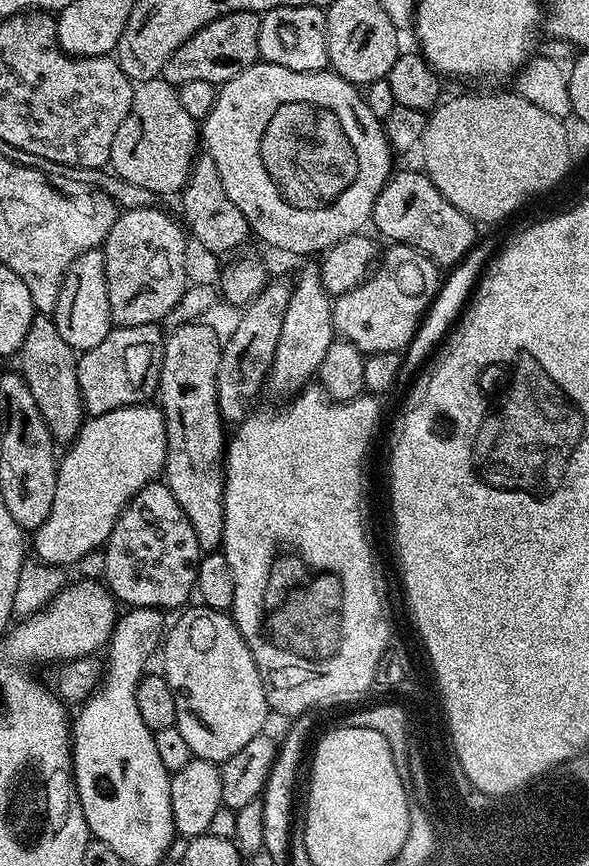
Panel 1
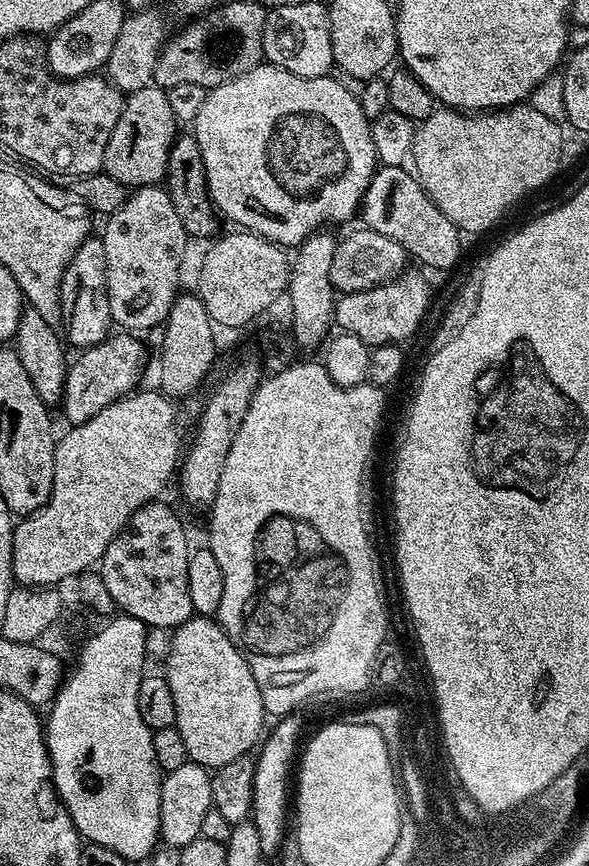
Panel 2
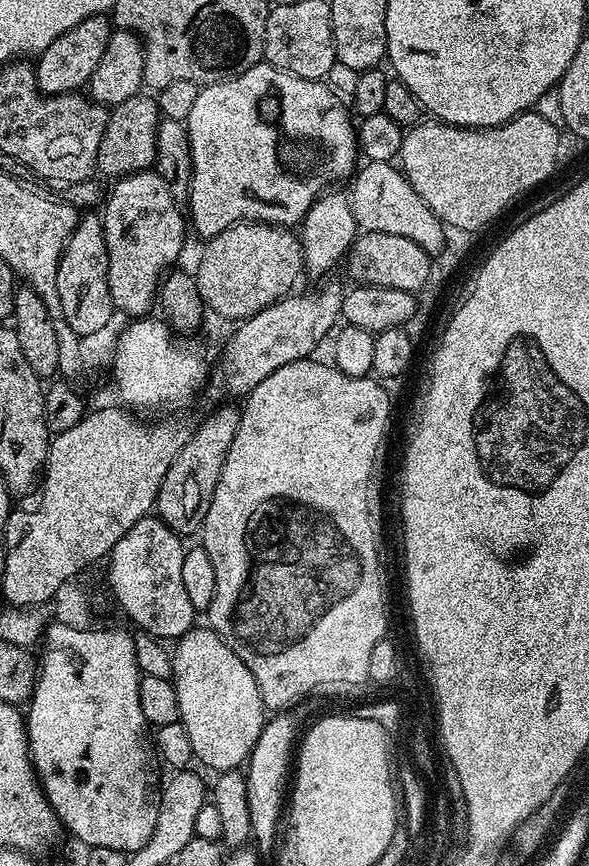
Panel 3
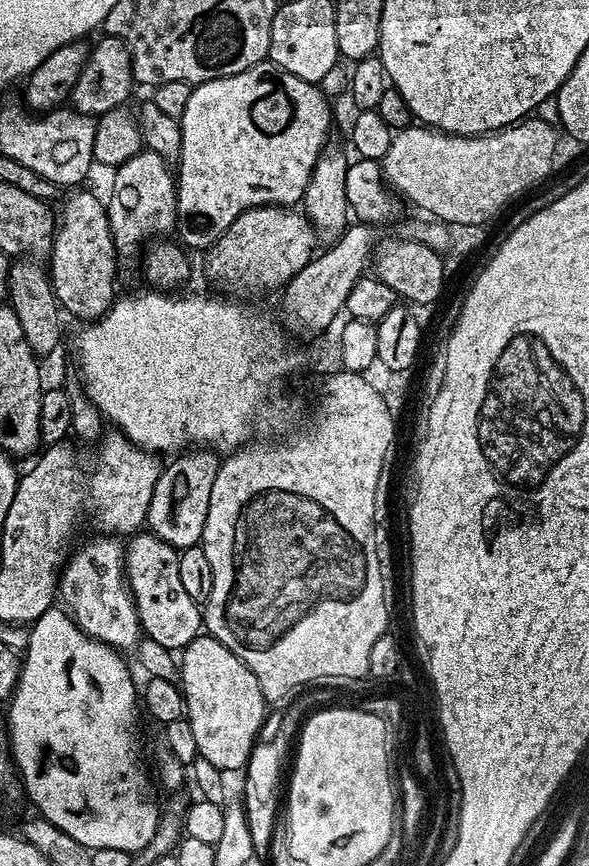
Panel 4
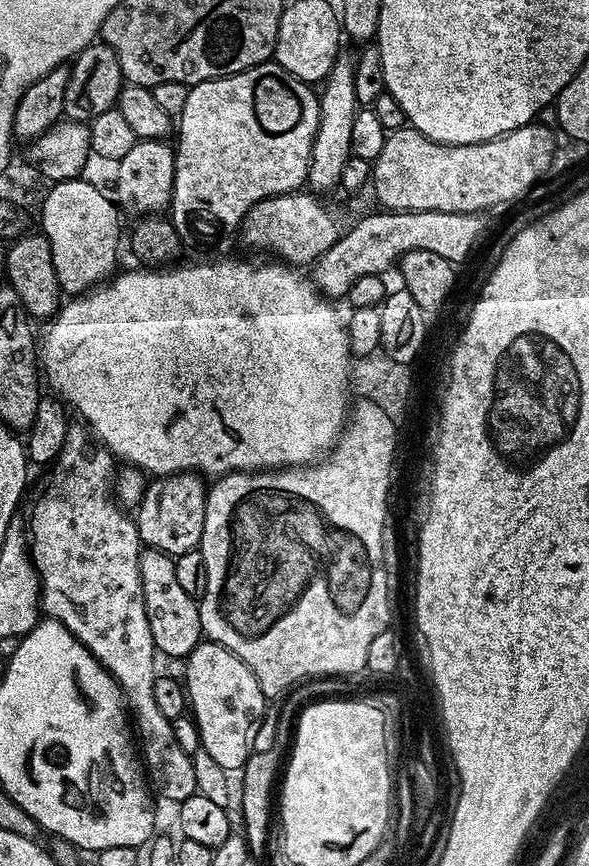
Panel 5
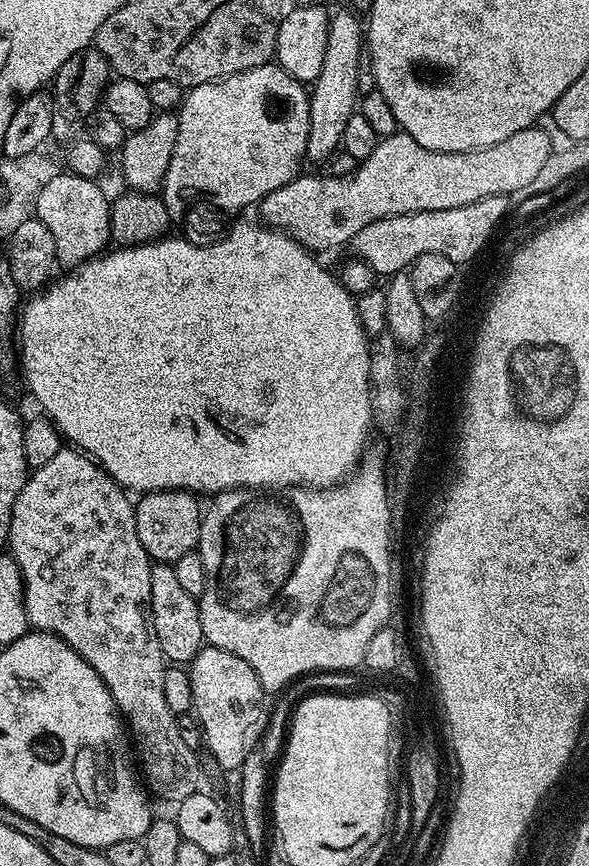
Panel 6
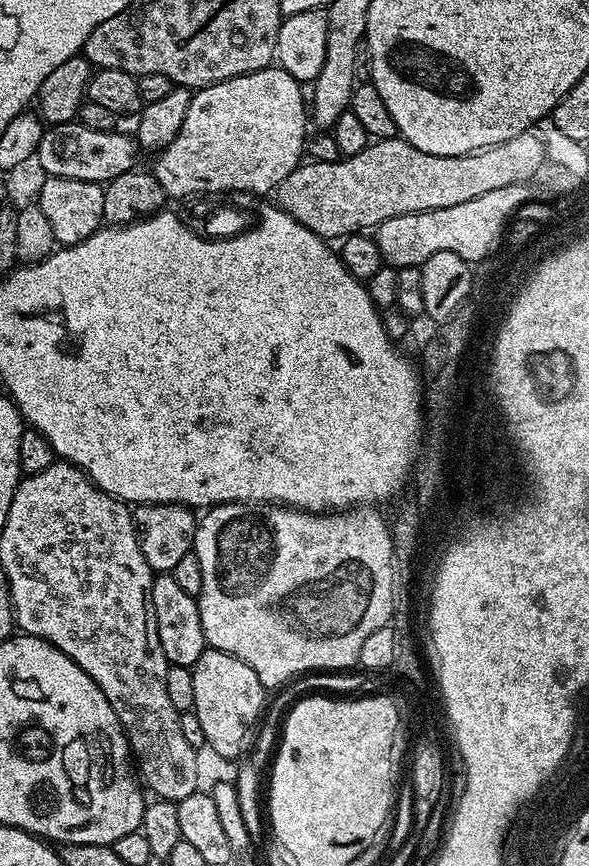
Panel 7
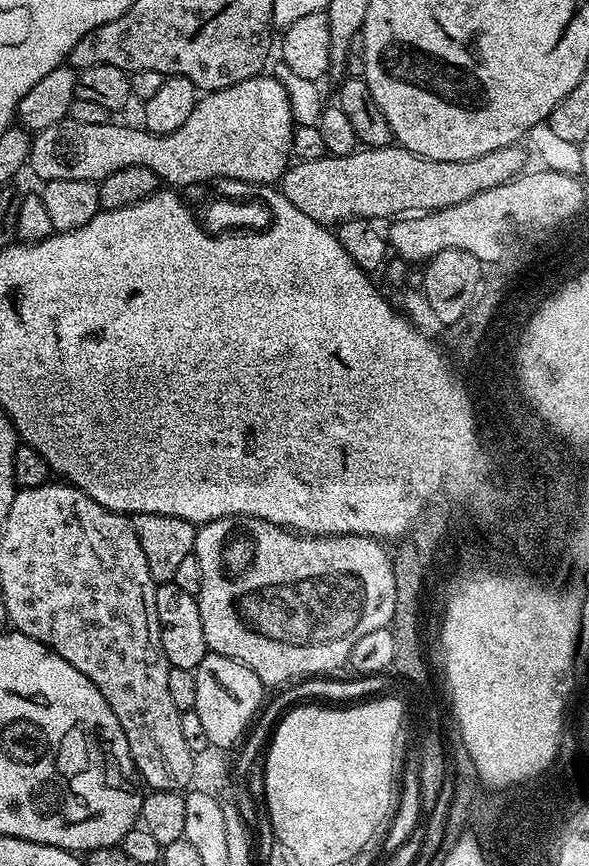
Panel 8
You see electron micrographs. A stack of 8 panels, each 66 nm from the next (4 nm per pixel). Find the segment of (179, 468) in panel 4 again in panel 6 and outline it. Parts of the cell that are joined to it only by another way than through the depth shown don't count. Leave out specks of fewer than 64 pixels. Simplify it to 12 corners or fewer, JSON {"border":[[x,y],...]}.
{"border":[[190,492],[135,501],[149,561],[173,565],[199,545],[202,504]]}

